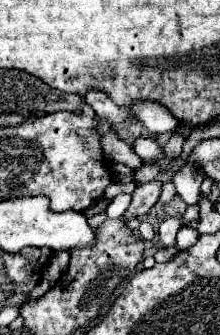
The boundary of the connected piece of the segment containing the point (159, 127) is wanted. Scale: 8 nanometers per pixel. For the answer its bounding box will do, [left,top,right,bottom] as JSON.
[127,102,179,134]

